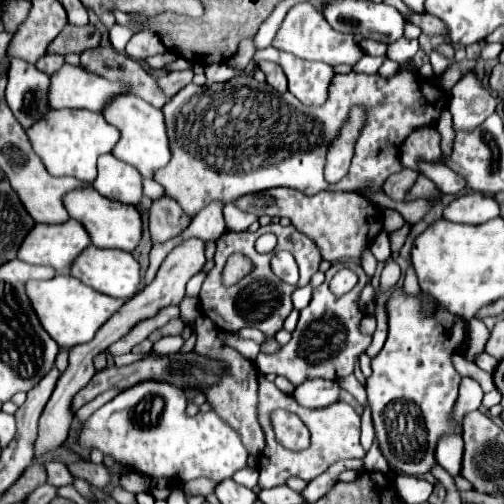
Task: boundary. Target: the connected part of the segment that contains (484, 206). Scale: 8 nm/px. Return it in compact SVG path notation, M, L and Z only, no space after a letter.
M463 193L457 199L453 199L443 209L443 219L453 223L485 223L489 219L499 217L499 205L491 195L483 193Z

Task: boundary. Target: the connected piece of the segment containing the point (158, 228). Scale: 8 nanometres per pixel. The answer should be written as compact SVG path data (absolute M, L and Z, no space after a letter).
M163 195L151 203L149 231L153 243L165 243L167 239L179 235L189 223L191 217L181 211L181 205L175 199Z

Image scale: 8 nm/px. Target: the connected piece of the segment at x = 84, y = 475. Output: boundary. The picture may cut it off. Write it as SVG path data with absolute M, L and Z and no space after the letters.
M87 461L87 463L71 463L67 467L75 477L85 479L95 489L105 489L109 485L109 471L107 471L107 467L103 463L95 465L95 463Z

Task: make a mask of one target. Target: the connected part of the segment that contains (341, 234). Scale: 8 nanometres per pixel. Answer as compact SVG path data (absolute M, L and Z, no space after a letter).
M273 187L257 193L247 193L245 197L239 197L235 201L235 207L239 207L245 213L255 215L269 215L275 217L281 213L281 217L289 217L293 227L297 227L303 235L307 235L321 251L321 257L325 261L341 261L341 259L359 259L361 251L367 245L367 239L377 235L381 229L381 211L363 195L359 193L317 193L317 195L301 195L295 189L287 187Z

